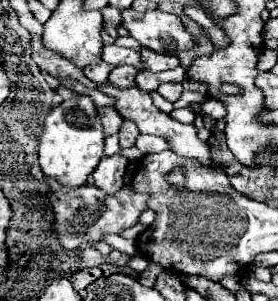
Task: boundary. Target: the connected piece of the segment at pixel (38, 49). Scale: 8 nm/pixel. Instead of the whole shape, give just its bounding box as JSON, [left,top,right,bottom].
[32,35,92,87]

